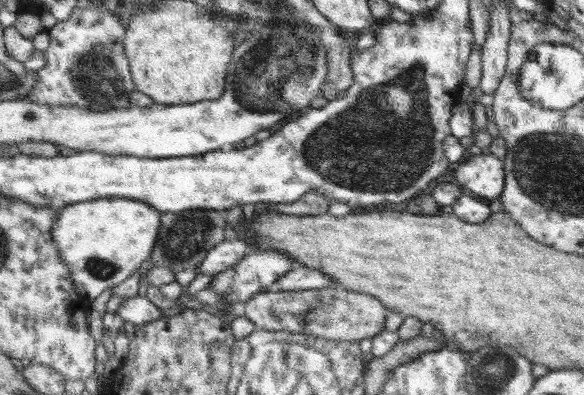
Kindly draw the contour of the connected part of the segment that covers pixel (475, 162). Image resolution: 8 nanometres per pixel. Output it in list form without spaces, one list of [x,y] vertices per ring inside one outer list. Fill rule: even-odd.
[[[494,154],[468,155],[460,161],[455,177],[466,192],[495,204],[504,189],[503,161]]]

